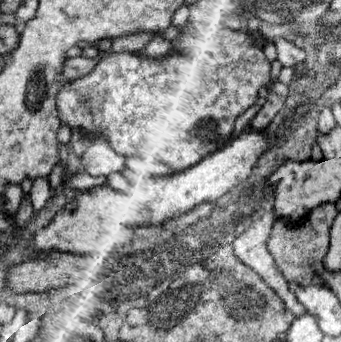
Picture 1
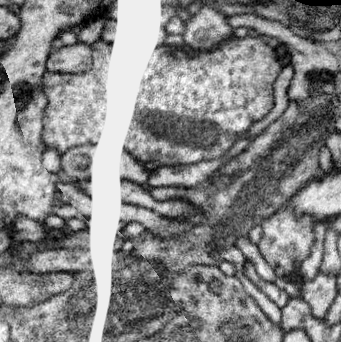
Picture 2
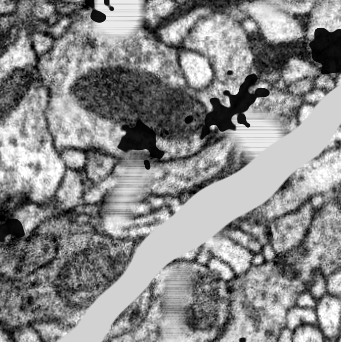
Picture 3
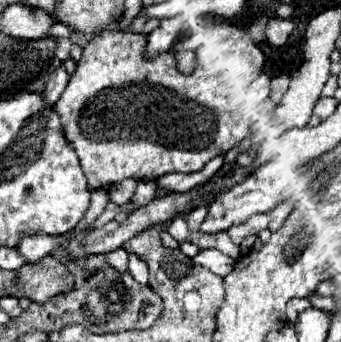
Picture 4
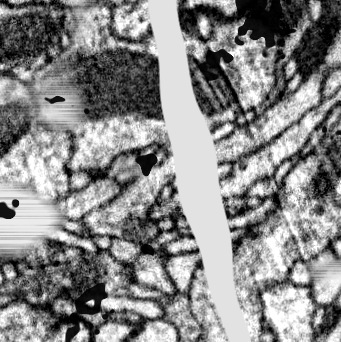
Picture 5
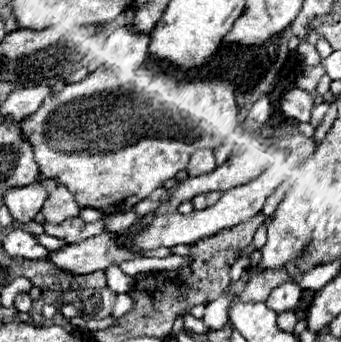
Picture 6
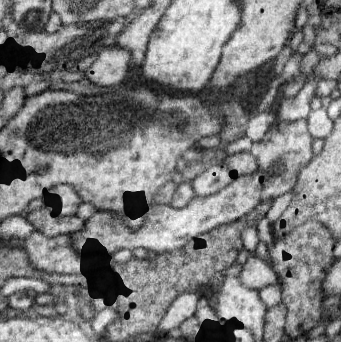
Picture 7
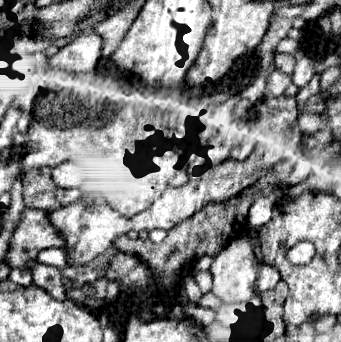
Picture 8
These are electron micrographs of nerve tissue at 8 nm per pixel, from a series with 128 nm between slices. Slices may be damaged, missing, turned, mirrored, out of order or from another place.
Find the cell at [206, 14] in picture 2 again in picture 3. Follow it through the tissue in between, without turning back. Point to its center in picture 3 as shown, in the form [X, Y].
[161, 8]

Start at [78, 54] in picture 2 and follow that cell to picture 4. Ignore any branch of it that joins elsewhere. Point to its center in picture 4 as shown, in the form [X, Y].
[58, 84]

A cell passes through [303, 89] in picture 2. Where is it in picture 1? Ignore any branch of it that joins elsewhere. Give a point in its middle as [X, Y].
[290, 55]

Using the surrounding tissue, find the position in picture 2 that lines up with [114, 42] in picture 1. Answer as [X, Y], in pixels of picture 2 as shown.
[96, 35]

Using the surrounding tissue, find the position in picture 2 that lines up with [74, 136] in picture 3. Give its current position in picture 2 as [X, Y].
[69, 152]

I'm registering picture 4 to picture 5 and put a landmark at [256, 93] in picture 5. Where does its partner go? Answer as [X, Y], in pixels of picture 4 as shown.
[244, 127]

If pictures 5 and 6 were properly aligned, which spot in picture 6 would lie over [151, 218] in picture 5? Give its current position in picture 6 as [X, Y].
[165, 244]

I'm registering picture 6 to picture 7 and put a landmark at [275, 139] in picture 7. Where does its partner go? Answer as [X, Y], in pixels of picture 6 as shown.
[268, 138]

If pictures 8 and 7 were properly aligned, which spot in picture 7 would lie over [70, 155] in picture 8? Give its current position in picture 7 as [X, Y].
[66, 179]

